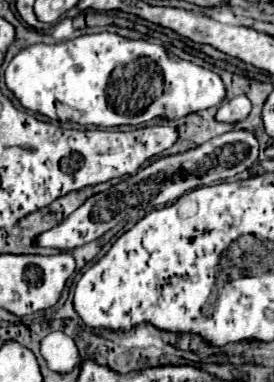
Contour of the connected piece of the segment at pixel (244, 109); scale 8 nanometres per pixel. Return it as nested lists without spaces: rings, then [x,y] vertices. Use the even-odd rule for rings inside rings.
[[[238,95],[218,107],[216,121],[220,123],[236,123],[242,121],[250,113],[250,101],[246,95]]]

